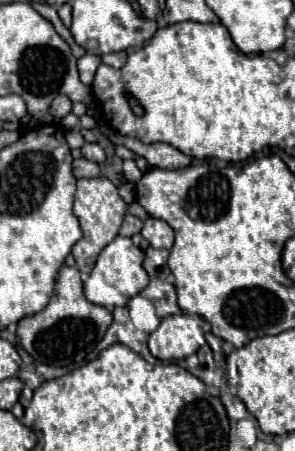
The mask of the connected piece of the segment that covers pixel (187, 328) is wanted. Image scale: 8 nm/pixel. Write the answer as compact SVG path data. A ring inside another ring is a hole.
M179 314L163 318L159 328L149 336L149 350L159 360L181 360L205 344L201 318Z

